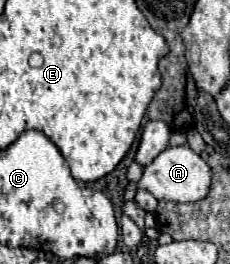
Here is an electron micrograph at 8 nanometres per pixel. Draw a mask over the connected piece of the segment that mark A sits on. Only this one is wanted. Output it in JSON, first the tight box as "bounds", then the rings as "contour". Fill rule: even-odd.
{"bounds":[139,143,211,203],"contour":[[[185,143],[181,147],[167,147],[161,151],[151,165],[143,169],[143,177],[139,179],[139,189],[149,191],[155,195],[159,201],[181,201],[181,203],[191,203],[199,201],[209,193],[211,185],[211,169],[209,165]]]}

